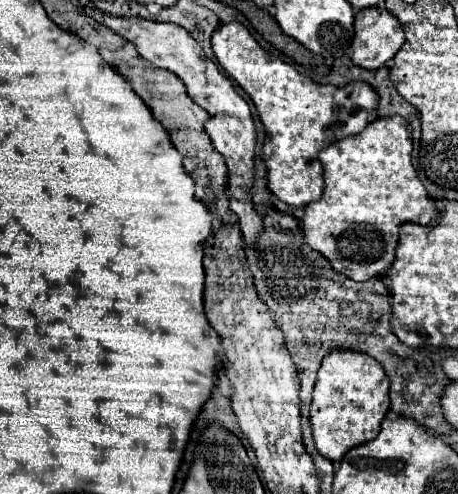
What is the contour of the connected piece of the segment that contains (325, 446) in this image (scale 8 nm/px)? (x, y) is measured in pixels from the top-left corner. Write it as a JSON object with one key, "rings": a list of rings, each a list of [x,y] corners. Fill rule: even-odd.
{"rings":[[[331,351],[323,357],[311,403],[311,429],[317,451],[329,461],[339,461],[351,447],[367,443],[379,435],[381,421],[389,411],[389,379],[379,361],[357,351]]]}

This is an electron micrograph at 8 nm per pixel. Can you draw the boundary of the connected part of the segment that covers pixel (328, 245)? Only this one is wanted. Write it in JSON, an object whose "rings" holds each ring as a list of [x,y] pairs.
{"rings":[[[399,117],[375,119],[363,133],[339,139],[319,153],[319,159],[323,163],[325,189],[319,201],[309,203],[305,207],[301,229],[305,241],[315,251],[325,255],[335,267],[335,271],[347,275],[353,281],[367,281],[385,275],[385,271],[395,259],[395,251],[399,245],[399,227],[403,223],[415,221],[429,225],[435,219],[439,219],[439,211],[435,211],[435,201],[427,195],[427,189],[423,187],[419,175],[415,175],[411,153],[413,139],[407,129],[407,123]]]}

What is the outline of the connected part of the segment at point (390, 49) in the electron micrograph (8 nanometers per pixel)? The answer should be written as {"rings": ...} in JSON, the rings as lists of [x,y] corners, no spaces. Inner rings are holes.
{"rings":[[[367,7],[355,15],[353,63],[365,69],[379,69],[405,43],[403,25],[381,7]]]}

